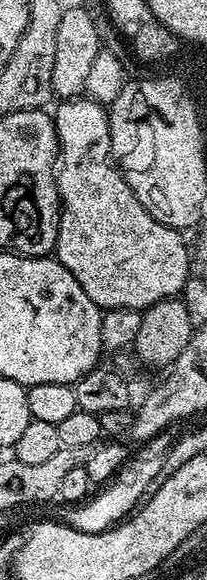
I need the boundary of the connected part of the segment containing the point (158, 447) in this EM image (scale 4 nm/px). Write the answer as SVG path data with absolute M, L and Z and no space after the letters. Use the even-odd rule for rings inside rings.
M165 430L152 437L147 442L141 443L134 453L127 459L125 465L118 470L109 484L101 490L98 496L93 495L88 501L80 505L65 504L49 501L37 507L39 519L45 522L59 522L68 527L75 527L78 531L98 534L109 529L118 522L123 521L145 497L145 494L153 487L153 484L164 472L164 460L173 446L176 436L170 430Z

